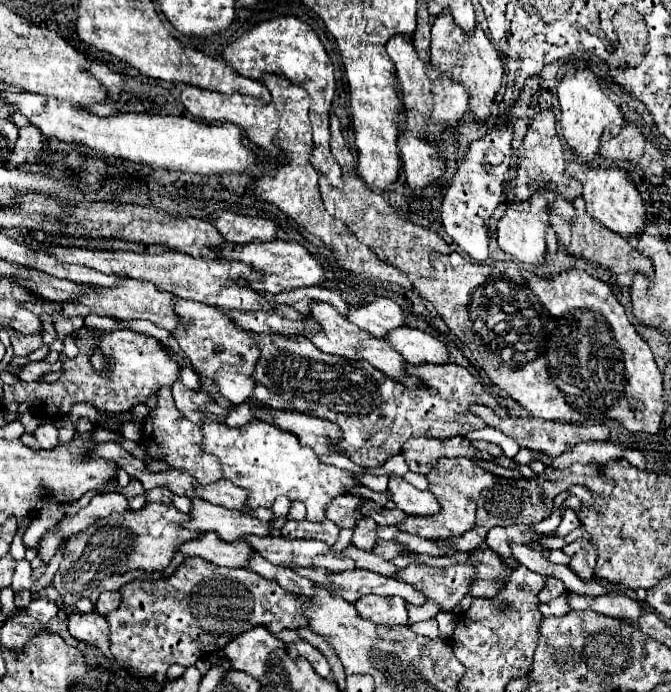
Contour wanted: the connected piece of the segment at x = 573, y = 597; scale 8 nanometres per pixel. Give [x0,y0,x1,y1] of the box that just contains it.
[568,592,646,618]

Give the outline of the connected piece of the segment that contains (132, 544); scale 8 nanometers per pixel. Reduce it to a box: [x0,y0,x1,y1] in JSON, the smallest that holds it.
[52,502,198,604]

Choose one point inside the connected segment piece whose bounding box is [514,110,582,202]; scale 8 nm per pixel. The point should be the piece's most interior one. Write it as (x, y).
(541, 162)

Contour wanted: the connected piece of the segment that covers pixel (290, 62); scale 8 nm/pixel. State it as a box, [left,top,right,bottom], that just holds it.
[224,16,342,188]

